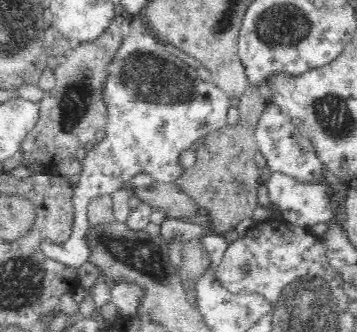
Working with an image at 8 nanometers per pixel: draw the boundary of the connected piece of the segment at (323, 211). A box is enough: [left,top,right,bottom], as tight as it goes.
[266,172,332,228]

